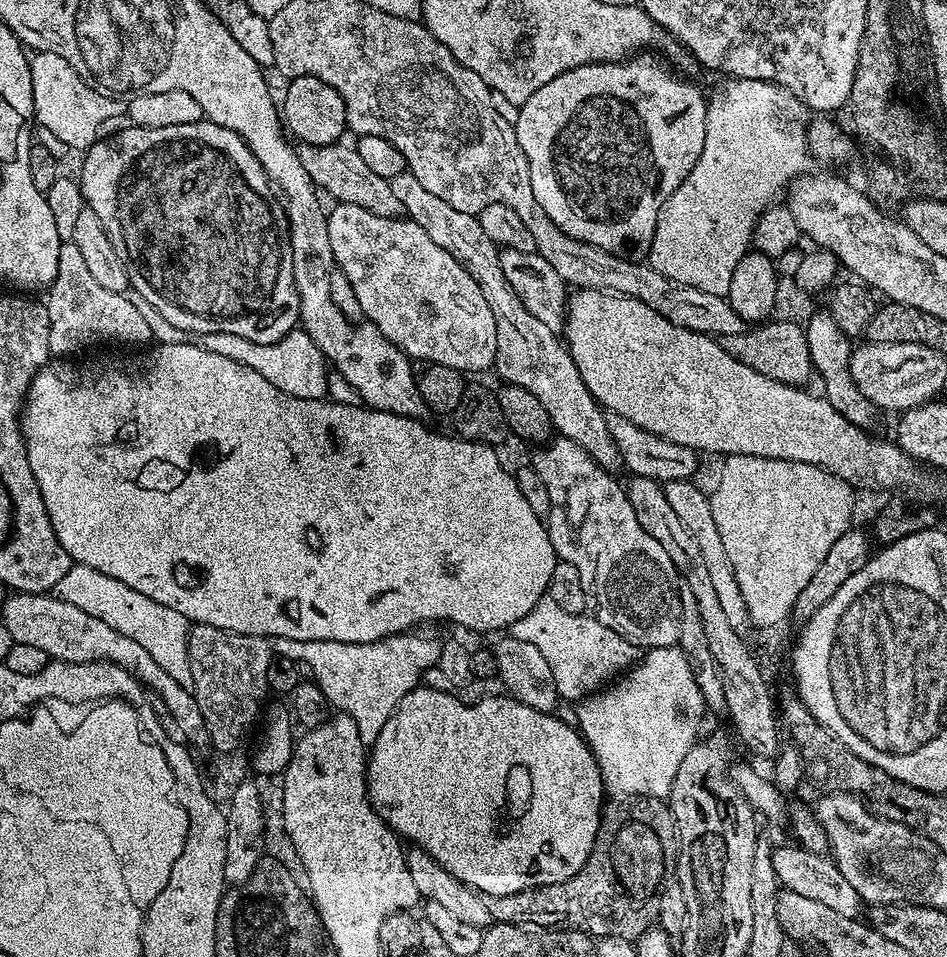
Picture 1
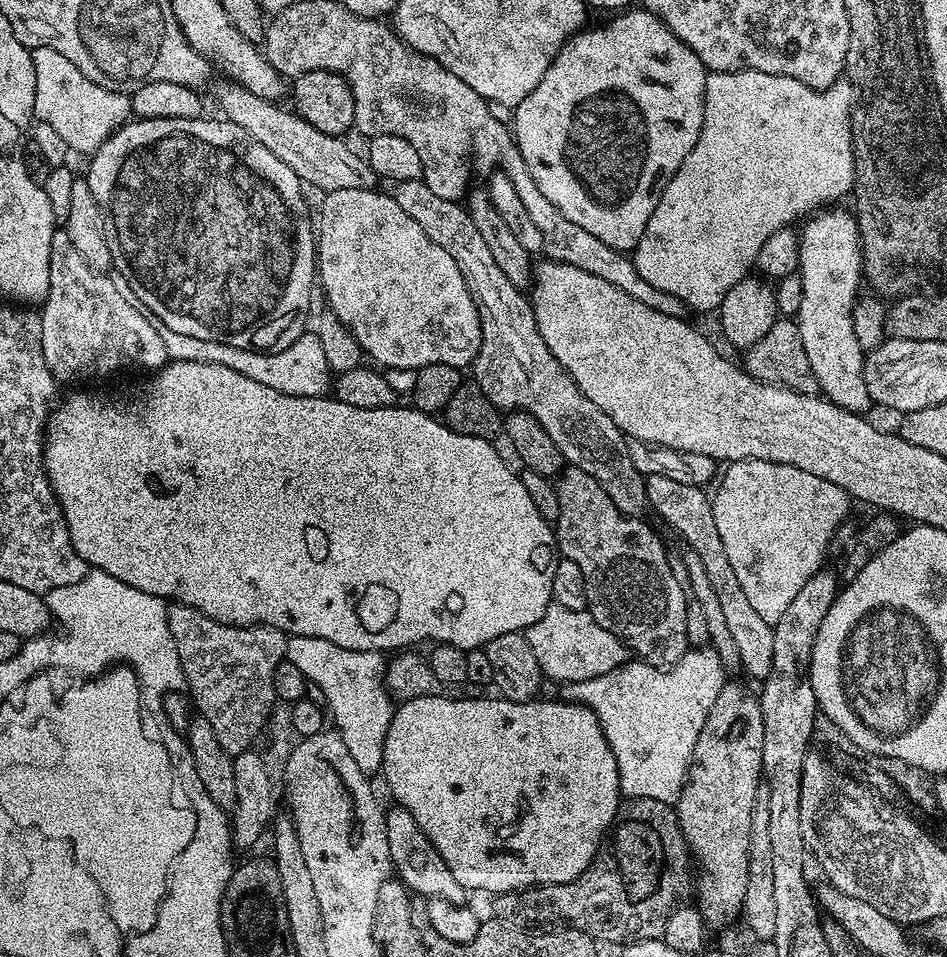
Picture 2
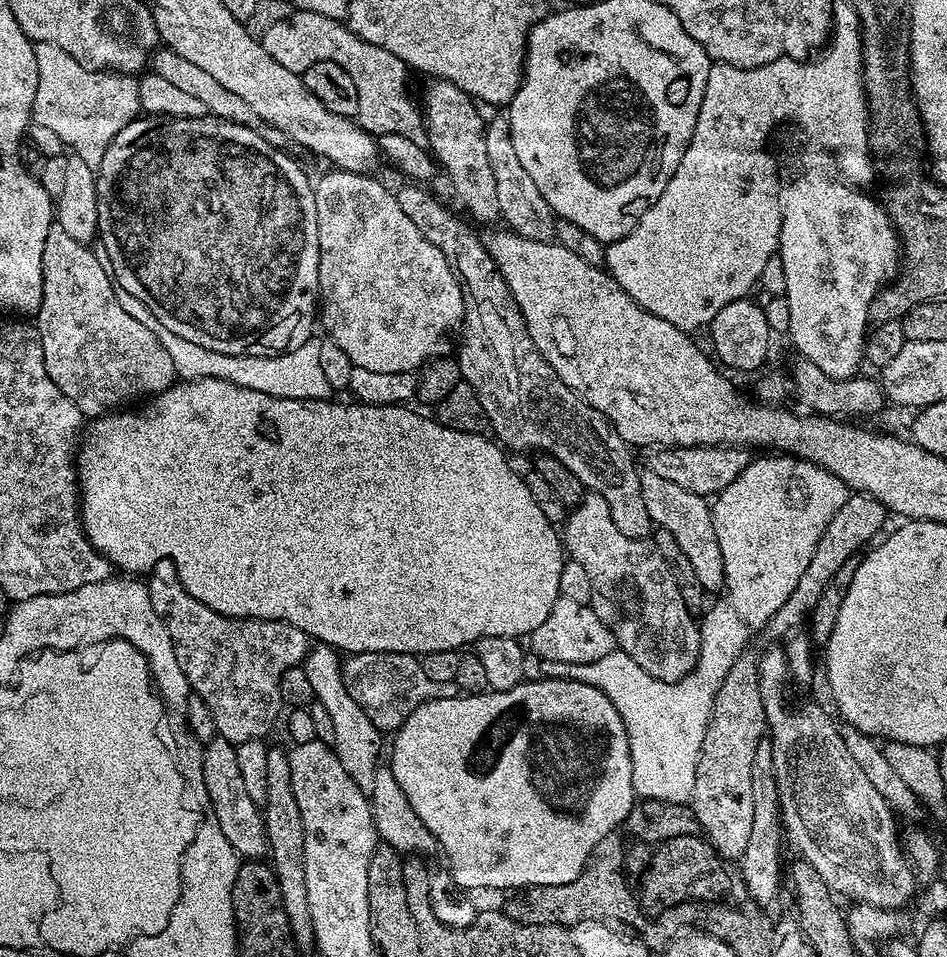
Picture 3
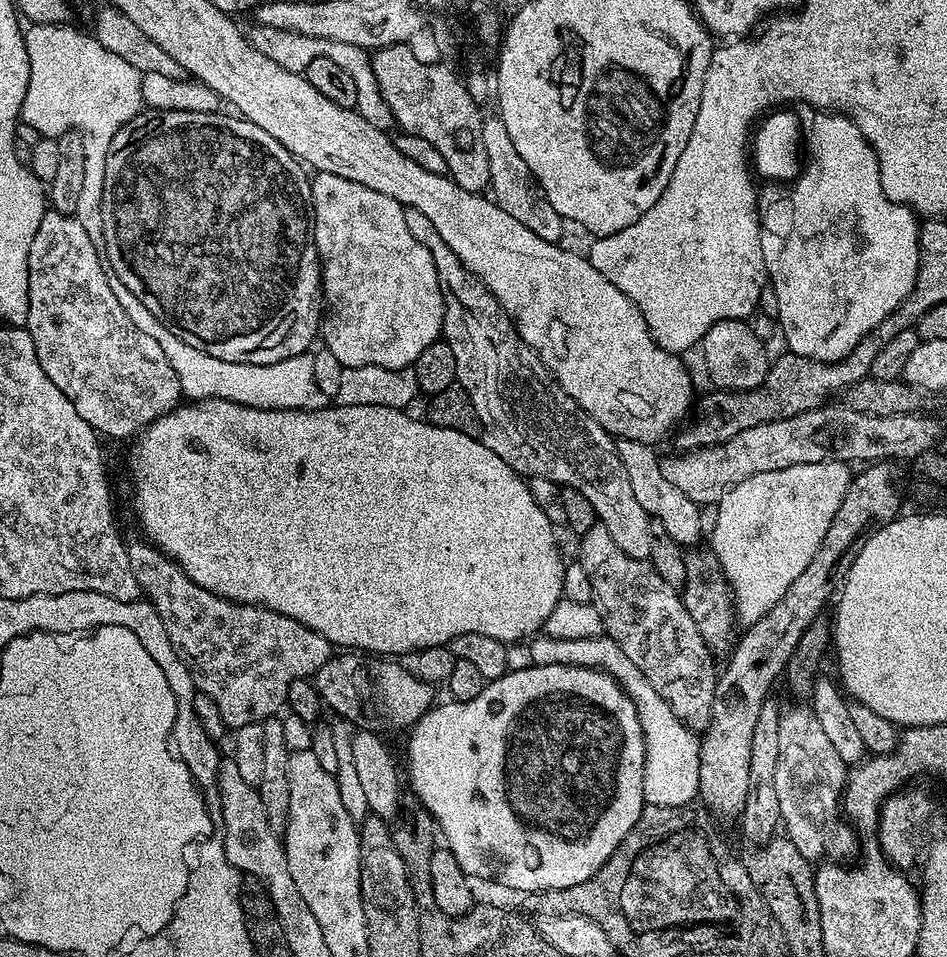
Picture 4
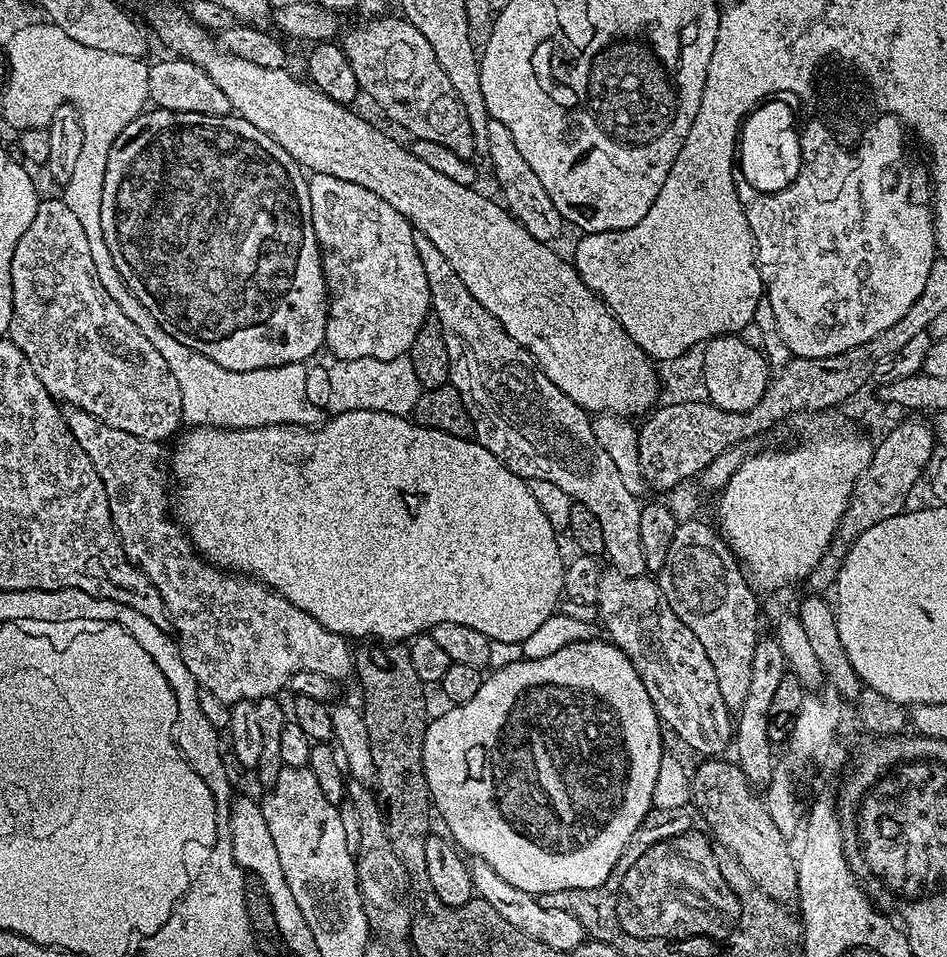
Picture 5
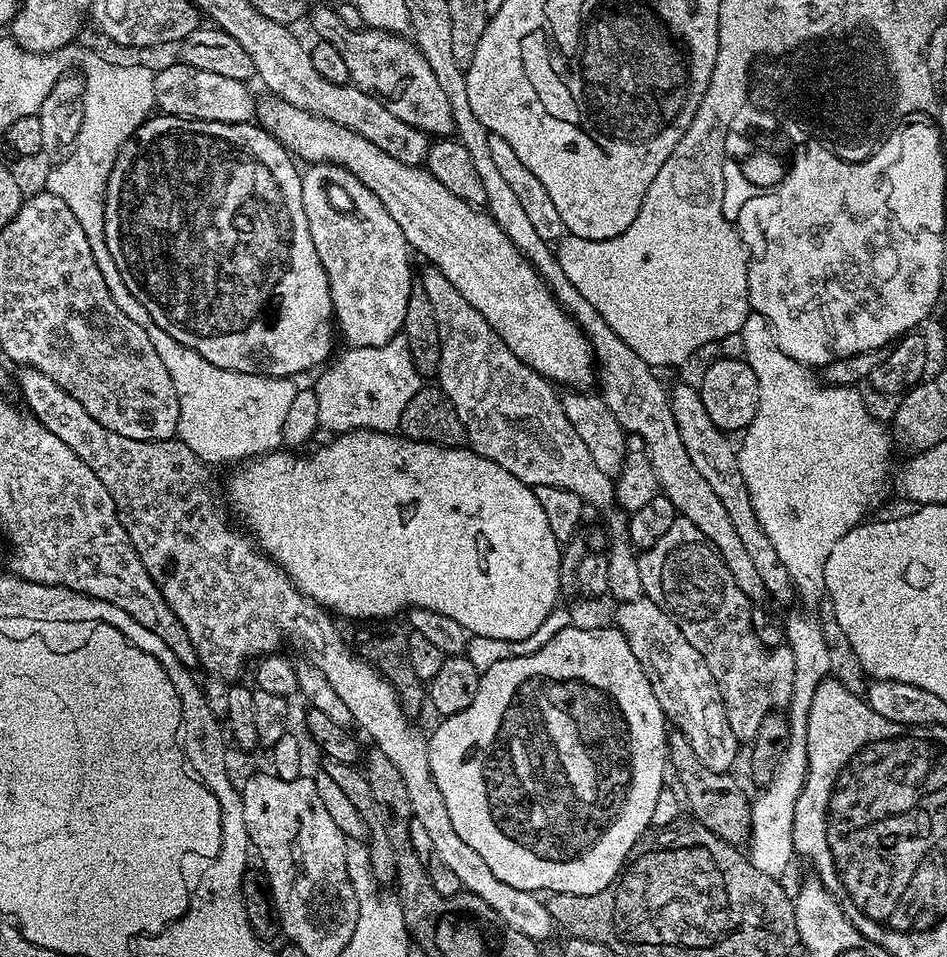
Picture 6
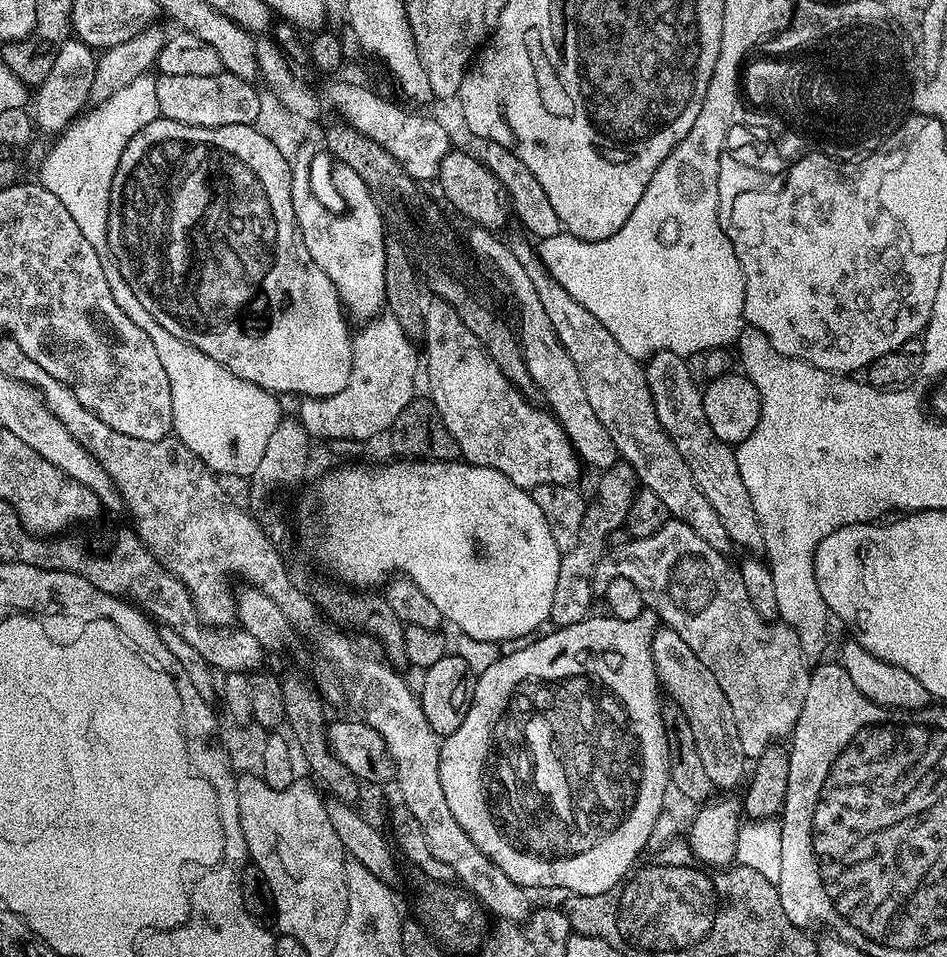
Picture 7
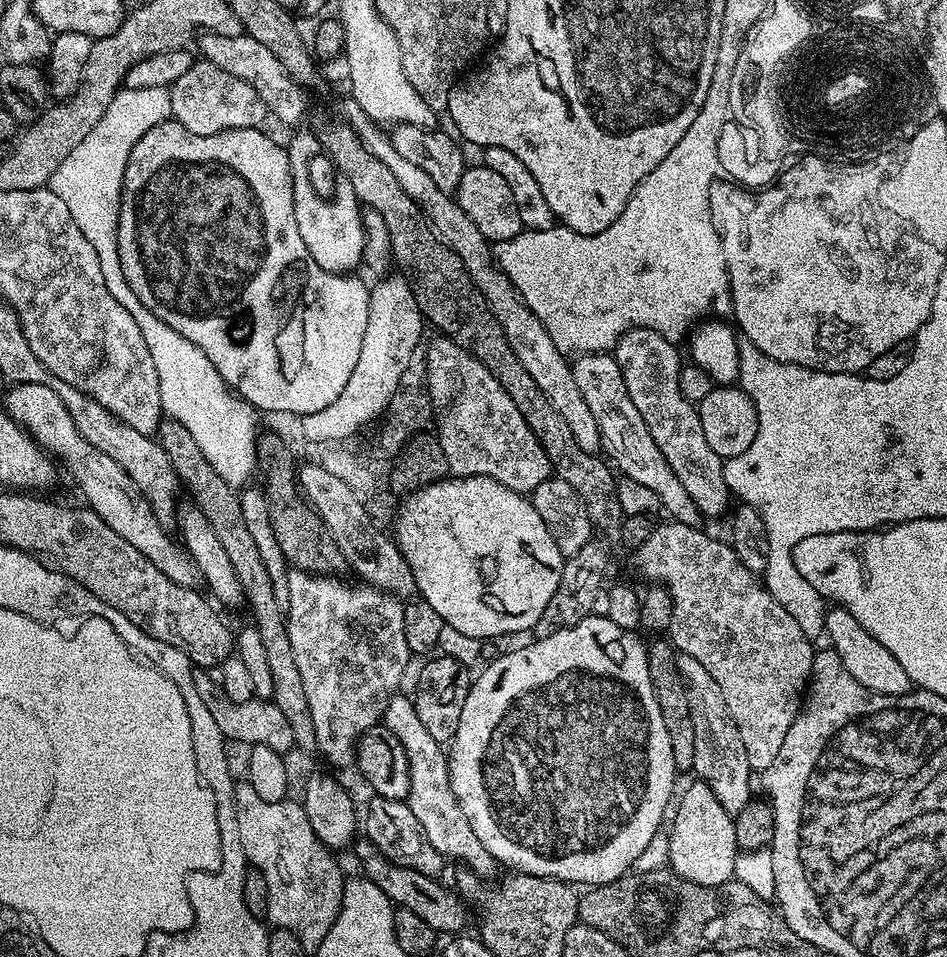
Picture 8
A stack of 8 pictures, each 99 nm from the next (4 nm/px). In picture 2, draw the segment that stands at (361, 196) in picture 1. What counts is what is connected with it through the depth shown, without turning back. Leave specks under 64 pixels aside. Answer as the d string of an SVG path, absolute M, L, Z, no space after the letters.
M232 82L220 84L216 88L216 104L221 108L223 119L241 126L255 141L261 142L276 158L290 166L298 174L301 183L314 186L320 192L344 189L370 189L377 185L376 172L341 137L323 134L314 129L291 109L284 110L273 101L258 98L240 84Z

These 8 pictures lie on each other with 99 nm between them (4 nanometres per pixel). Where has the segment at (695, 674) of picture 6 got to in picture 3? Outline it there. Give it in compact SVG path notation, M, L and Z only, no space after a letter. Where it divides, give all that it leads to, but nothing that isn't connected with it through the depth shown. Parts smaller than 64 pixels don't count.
M585 491L581 502L567 513L562 525L562 543L567 555L578 561L590 574L591 606L606 622L606 626L614 634L619 651L630 654L646 674L662 682L678 682L694 670L700 653L700 629L693 613L688 611L686 602L682 602L682 594L678 594L678 582L674 582L674 574L670 574L670 566L662 558L651 539L630 538L614 526L614 518L610 518L610 506L606 506L606 498L597 492Z

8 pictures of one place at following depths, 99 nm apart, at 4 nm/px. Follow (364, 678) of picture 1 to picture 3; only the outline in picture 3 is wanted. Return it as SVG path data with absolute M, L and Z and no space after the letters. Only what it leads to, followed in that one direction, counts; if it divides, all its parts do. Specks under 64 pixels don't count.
M315 643L310 649L302 667L309 677L310 686L313 687L316 700L322 702L329 711L333 720L335 742L332 745L333 752L339 758L342 768L346 770L350 778L365 795L370 796L374 790L374 774L380 767L380 750L382 748L383 735L377 730L370 718L366 718L360 704L354 702L347 694L344 685L342 660L339 653L329 647L328 644Z

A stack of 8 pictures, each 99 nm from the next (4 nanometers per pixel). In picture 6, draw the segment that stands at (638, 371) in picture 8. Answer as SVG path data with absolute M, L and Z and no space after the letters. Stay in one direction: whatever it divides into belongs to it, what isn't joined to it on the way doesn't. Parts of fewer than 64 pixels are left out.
M688 382L681 383L671 385L669 404L690 461L694 462L695 469L706 478L707 482L710 482L711 489L718 494L718 499L723 506L726 506L731 525L734 526L739 539L746 546L747 553L750 554L751 561L754 562L755 569L762 578L767 595L780 604L788 604L792 600L792 595L794 597L797 595L798 589L792 583L790 570L786 570L780 552L774 550L774 542L766 538L766 530L762 530L758 516L754 514L754 506L750 502L750 490L746 490L746 478L742 478L737 449L728 441L731 439L721 432L718 426L714 426L714 422L710 422L710 414L706 414L706 406L702 406L699 391Z

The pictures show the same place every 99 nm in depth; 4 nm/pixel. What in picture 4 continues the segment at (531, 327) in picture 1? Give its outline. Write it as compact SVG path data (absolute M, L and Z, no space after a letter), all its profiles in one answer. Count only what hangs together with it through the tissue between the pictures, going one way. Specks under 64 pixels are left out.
M405 208L404 213L410 234L434 258L446 297L442 336L454 352L457 381L468 391L478 418L482 418L484 444L525 478L550 478L558 485L578 490L622 552L630 554L630 558L648 560L650 517L634 498L626 466L618 458L616 440L562 390L550 369L540 361L540 355L518 334L498 298L442 240L442 234L434 230L434 222L417 208Z

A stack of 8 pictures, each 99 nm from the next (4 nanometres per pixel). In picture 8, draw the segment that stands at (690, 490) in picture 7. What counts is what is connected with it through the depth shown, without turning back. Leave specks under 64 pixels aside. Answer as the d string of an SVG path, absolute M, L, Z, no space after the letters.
M580 354L571 361L571 365L578 391L597 421L601 451L605 457L625 479L639 482L658 494L661 509L668 512L675 523L697 527L702 513L651 438L645 419L630 399L630 390L626 390L626 378L622 378L615 355Z

